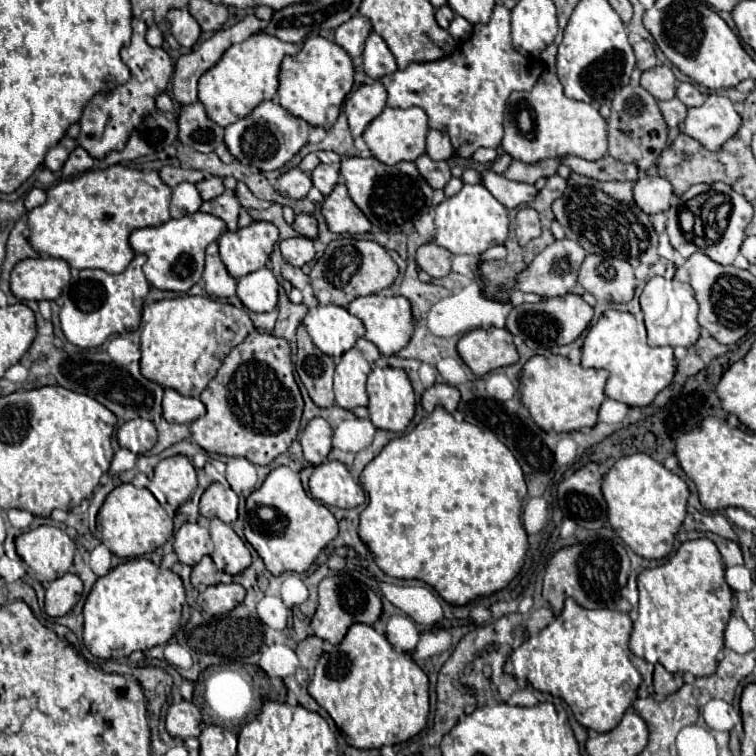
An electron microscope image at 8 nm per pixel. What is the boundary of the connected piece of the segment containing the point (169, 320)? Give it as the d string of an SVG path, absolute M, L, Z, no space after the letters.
M175 297L163 299L147 305L143 309L143 323L141 323L141 373L149 381L159 383L161 387L171 387L181 395L199 397L207 383L215 377L217 369L221 367L225 355L253 329L249 315L231 303L219 303L209 297Z

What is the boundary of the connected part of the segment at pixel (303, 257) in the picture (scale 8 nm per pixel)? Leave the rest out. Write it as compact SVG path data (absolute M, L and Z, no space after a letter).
M293 237L293 239L283 239L281 241L281 253L283 259L295 267L303 267L315 257L313 241L307 237Z

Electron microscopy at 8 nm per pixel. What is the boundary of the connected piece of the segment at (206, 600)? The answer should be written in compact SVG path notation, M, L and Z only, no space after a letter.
M219 583L203 589L199 593L197 603L209 615L223 615L233 611L239 603L243 603L243 599L245 599L245 589L239 583L229 583L229 585Z

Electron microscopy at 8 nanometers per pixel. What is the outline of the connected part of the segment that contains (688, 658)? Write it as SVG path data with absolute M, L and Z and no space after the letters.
M709 539L685 541L685 543L677 549L677 553L675 553L667 563L655 567L655 569L645 569L645 571L641 571L637 577L637 587L639 591L639 601L637 605L639 617L637 617L637 621L633 623L633 633L631 633L631 643L629 643L631 651L633 651L637 657L643 657L643 659L649 661L649 663L661 663L667 671L677 673L677 675L683 675L683 673L691 673L691 675L695 675L695 677L709 677L709 675L713 675L715 669L717 669L717 653L723 649L723 631L725 631L725 627L727 627L727 621L729 621L731 609L733 609L733 591L731 591L731 587L725 583L725 563L723 563L723 557L721 557L717 545L715 545L713 541L709 541Z

